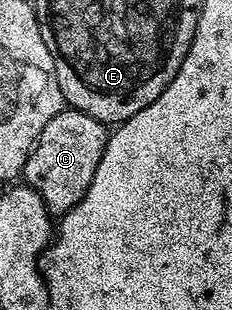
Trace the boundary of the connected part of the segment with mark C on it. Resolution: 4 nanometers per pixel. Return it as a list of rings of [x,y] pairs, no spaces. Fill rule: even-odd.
[[[65,107],[63,112],[54,114],[54,118],[46,122],[46,130],[42,130],[38,142],[32,147],[24,164],[23,183],[44,199],[49,212],[68,212],[86,194],[94,170],[98,170],[98,162],[106,150],[109,135],[109,125],[98,118],[90,118],[90,114],[82,114],[77,108]]]

